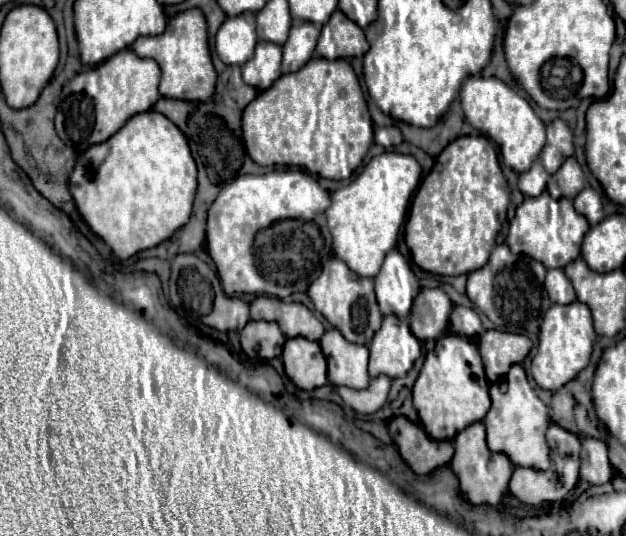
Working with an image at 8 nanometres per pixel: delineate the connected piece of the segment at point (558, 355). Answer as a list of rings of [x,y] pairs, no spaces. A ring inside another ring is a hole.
[[[574,301],[572,305],[552,305],[544,315],[540,325],[540,345],[538,353],[532,359],[532,377],[542,389],[556,391],[568,381],[572,381],[590,361],[592,345],[596,341],[596,333],[592,327],[592,315],[588,305]]]

